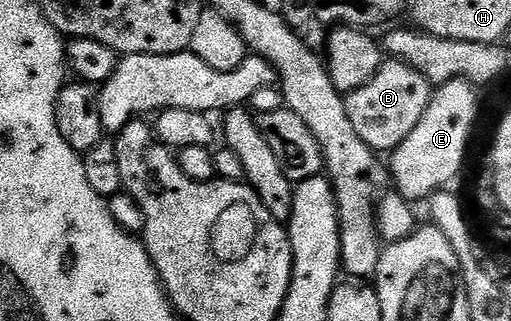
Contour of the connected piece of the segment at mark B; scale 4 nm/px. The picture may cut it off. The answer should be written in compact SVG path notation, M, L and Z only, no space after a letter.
M392 57L380 66L370 81L366 81L366 85L344 95L346 117L350 117L350 125L354 125L358 137L362 137L373 151L391 153L410 137L410 133L414 133L414 125L422 121L422 113L426 113L430 105L433 90L433 83L418 69L399 57Z

